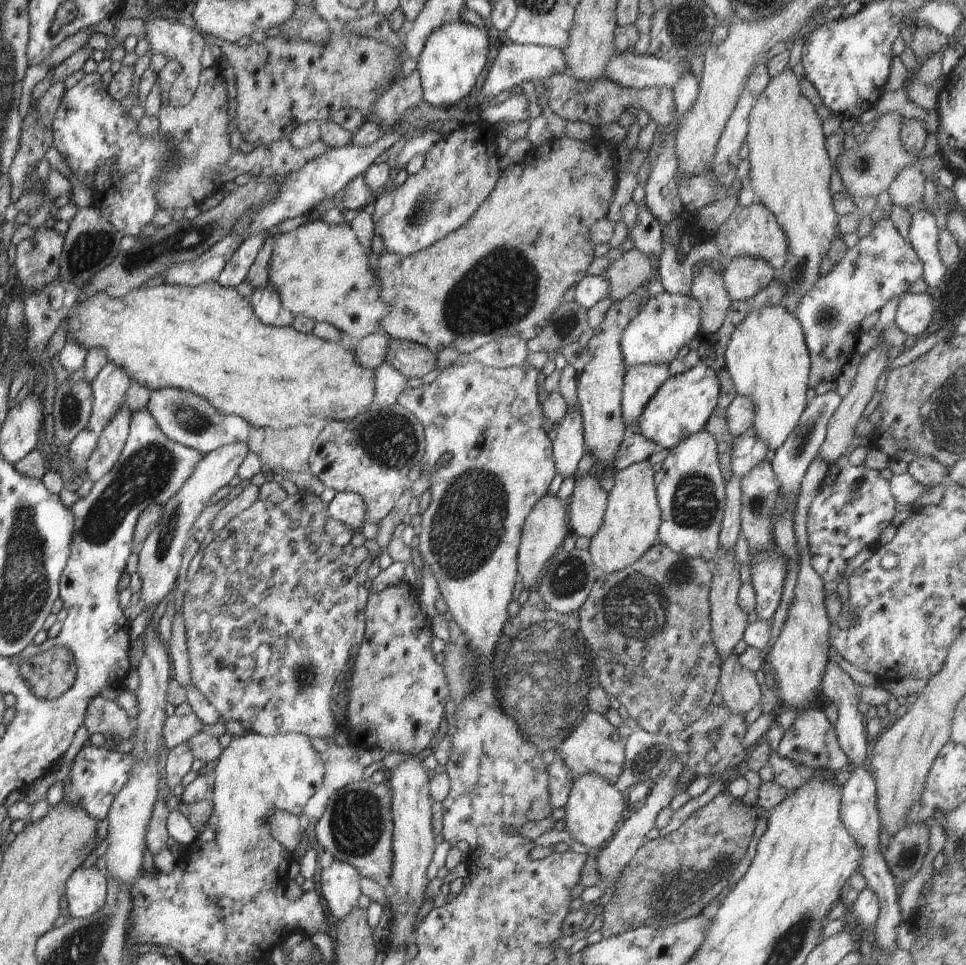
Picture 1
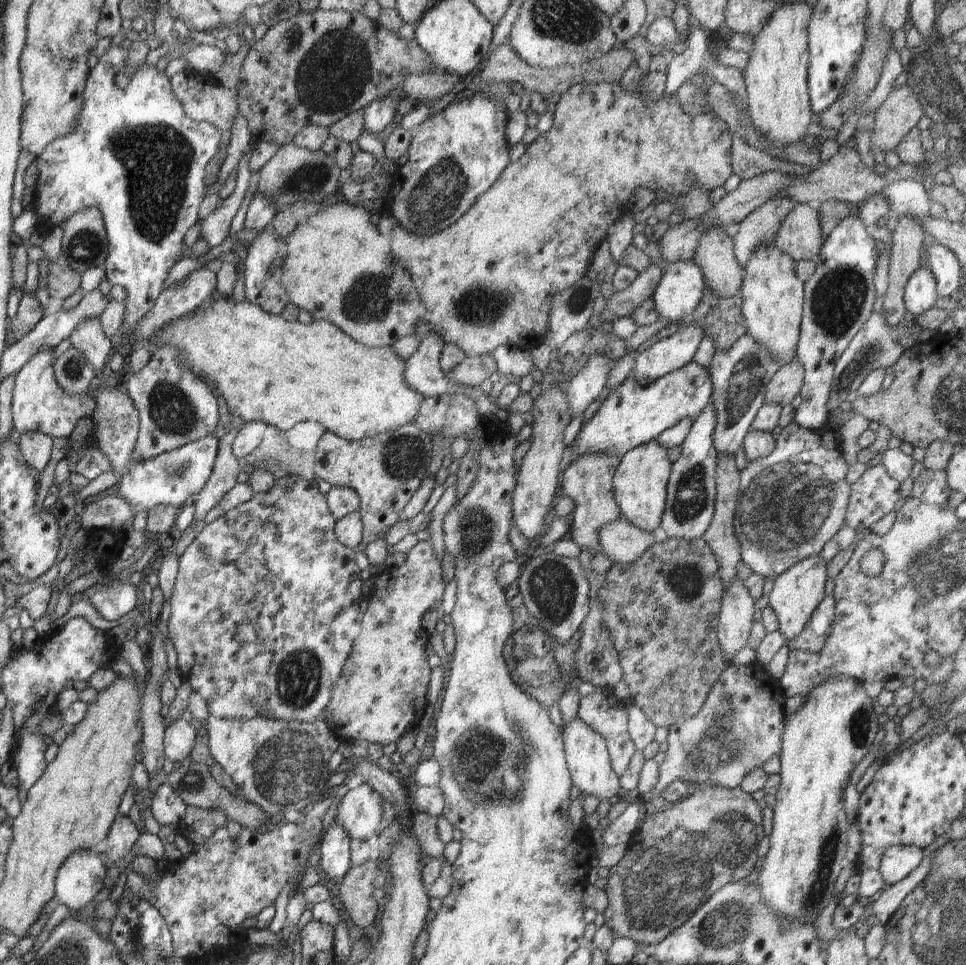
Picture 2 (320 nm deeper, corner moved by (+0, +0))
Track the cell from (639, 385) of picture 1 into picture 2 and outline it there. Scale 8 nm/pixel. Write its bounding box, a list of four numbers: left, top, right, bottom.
[631,320,704,386]

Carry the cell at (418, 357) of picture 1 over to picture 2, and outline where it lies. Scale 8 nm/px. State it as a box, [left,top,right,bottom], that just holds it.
[444,354,497,386]

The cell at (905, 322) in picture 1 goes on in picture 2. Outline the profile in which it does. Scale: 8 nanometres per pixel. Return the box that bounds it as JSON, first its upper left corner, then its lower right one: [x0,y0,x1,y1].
[904,267,938,317]

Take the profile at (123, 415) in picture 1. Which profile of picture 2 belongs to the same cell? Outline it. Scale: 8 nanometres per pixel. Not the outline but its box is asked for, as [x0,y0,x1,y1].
[69,320,112,377]

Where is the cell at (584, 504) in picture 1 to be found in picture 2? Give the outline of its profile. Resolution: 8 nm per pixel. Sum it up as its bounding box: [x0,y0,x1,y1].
[598,519,656,564]

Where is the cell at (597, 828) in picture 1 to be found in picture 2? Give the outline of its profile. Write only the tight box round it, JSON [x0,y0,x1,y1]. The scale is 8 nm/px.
[562,718,621,801]

